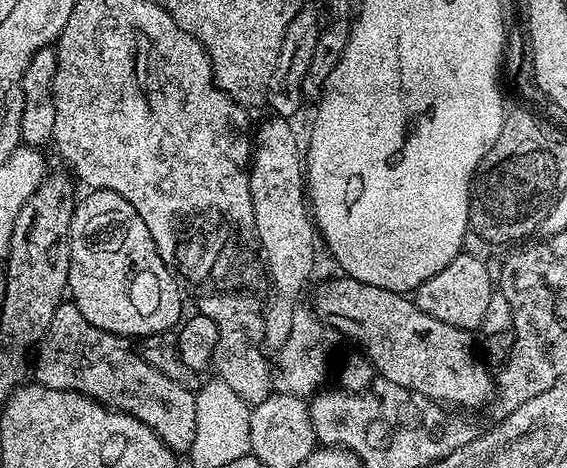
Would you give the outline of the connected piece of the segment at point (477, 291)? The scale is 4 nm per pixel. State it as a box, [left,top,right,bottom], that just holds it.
[414,252,494,332]

